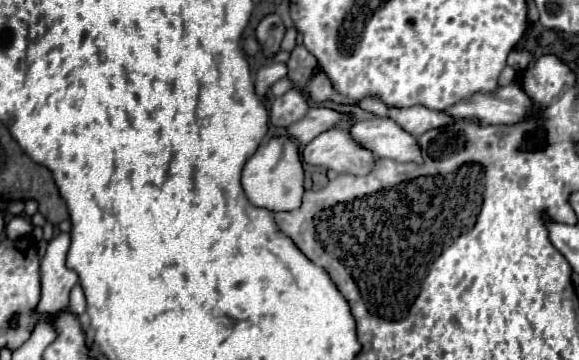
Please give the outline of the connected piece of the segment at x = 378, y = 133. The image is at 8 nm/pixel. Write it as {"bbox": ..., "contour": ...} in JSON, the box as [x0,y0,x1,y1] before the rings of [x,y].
{"bbox":[351,118,423,162],"contour":[[[375,118],[355,122],[351,126],[353,138],[369,148],[377,158],[393,158],[397,162],[423,162],[419,140],[403,130],[391,118]]]}

